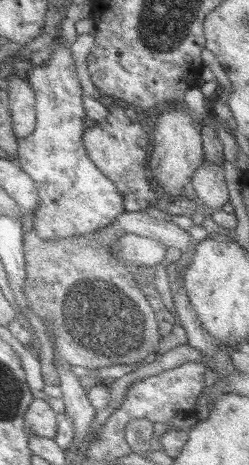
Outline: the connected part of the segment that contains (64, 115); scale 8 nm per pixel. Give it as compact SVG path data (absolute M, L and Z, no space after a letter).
M61 29L53 40L53 51L42 66L34 66L31 70L17 70L16 75L27 77L28 84L34 93L35 120L33 132L29 136L17 139L17 164L33 181L36 189L36 206L32 213L32 230L41 241L63 239L73 235L89 236L90 233L113 223L114 219L123 212L123 194L114 187L93 162L87 157L82 146L82 135L89 122L86 122L82 107L83 91L77 82L73 57L69 47L60 40Z

